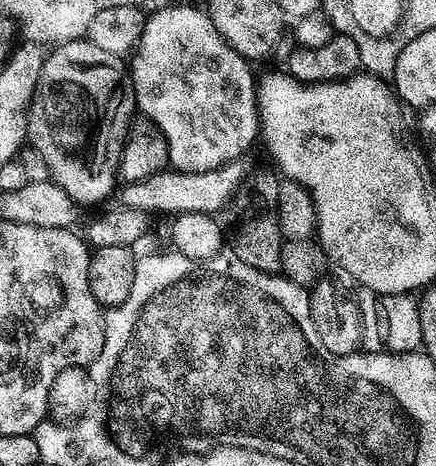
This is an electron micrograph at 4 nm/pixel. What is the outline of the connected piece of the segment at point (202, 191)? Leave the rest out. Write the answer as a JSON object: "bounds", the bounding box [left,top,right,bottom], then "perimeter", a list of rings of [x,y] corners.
{"bounds":[120,154,253,214],"perimeter":[[[246,154],[227,162],[221,168],[206,172],[179,172],[166,170],[157,172],[151,178],[140,180],[122,187],[120,207],[131,210],[143,210],[150,214],[156,212],[203,212],[217,214],[221,207],[241,188],[241,183],[249,176],[253,168],[252,155]]]}

